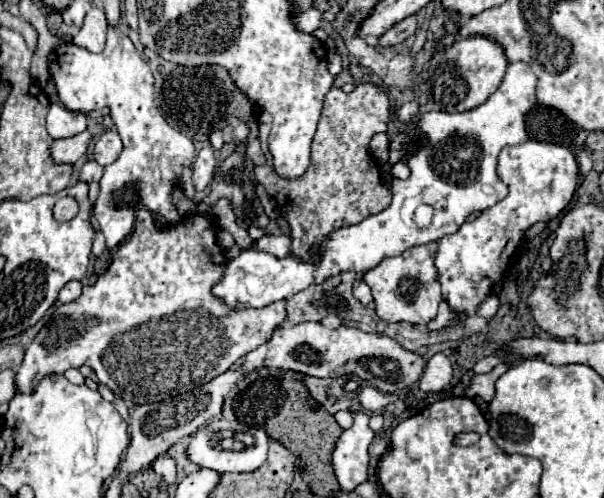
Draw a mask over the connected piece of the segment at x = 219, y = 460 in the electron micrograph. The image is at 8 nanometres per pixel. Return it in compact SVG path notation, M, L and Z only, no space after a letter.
M238 424L238 432L220 432L204 426L192 434L192 440L186 448L186 458L198 468L210 468L220 474L224 472L254 472L266 462L270 438L262 428L252 428Z

